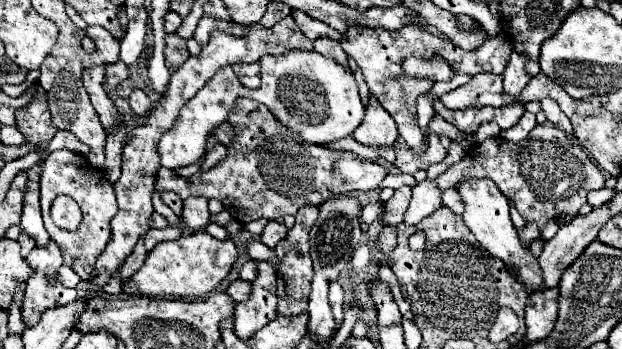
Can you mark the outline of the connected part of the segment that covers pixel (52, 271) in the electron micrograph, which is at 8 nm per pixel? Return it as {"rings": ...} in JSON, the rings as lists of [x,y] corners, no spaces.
{"rings":[[[50,240],[44,248],[36,246],[28,254],[26,262],[34,268],[34,276],[26,284],[22,320],[26,328],[32,328],[40,320],[40,314],[44,310],[74,302],[80,292],[64,288],[56,280],[56,272],[62,266],[62,254],[54,240]]]}

